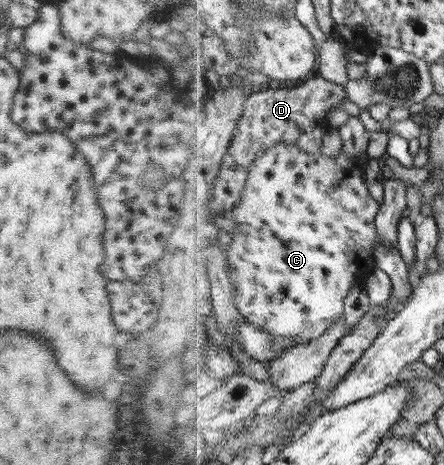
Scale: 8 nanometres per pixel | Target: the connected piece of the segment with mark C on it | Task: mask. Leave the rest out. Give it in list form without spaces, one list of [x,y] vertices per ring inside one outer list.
[[[279,143],[271,147],[264,155],[255,161],[252,171],[247,181],[245,191],[243,192],[243,200],[236,206],[235,211],[230,213],[230,217],[234,218],[240,224],[240,227],[233,235],[233,241],[228,249],[228,269],[230,277],[234,283],[235,302],[242,318],[248,324],[256,325],[260,329],[276,335],[276,337],[296,337],[296,344],[293,347],[302,347],[302,345],[310,345],[314,339],[320,339],[330,332],[330,329],[336,325],[338,319],[344,317],[346,309],[346,299],[354,287],[354,283],[360,285],[362,279],[367,277],[379,267],[375,249],[380,241],[379,227],[377,226],[377,217],[382,209],[382,203],[379,203],[372,197],[368,183],[364,178],[366,165],[361,169],[356,169],[360,156],[351,157],[345,148],[338,157],[329,157],[323,150],[312,155],[304,151],[295,143]]]

